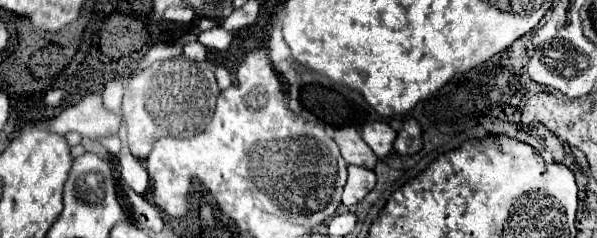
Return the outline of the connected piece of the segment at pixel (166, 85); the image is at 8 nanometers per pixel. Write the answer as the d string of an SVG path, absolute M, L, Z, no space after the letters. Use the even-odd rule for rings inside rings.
M179 56L155 62L149 68L137 72L129 80L121 104L121 116L127 126L131 154L139 160L145 160L159 138L187 138L201 132L215 112L217 96L219 88L215 74L207 62L195 62Z

